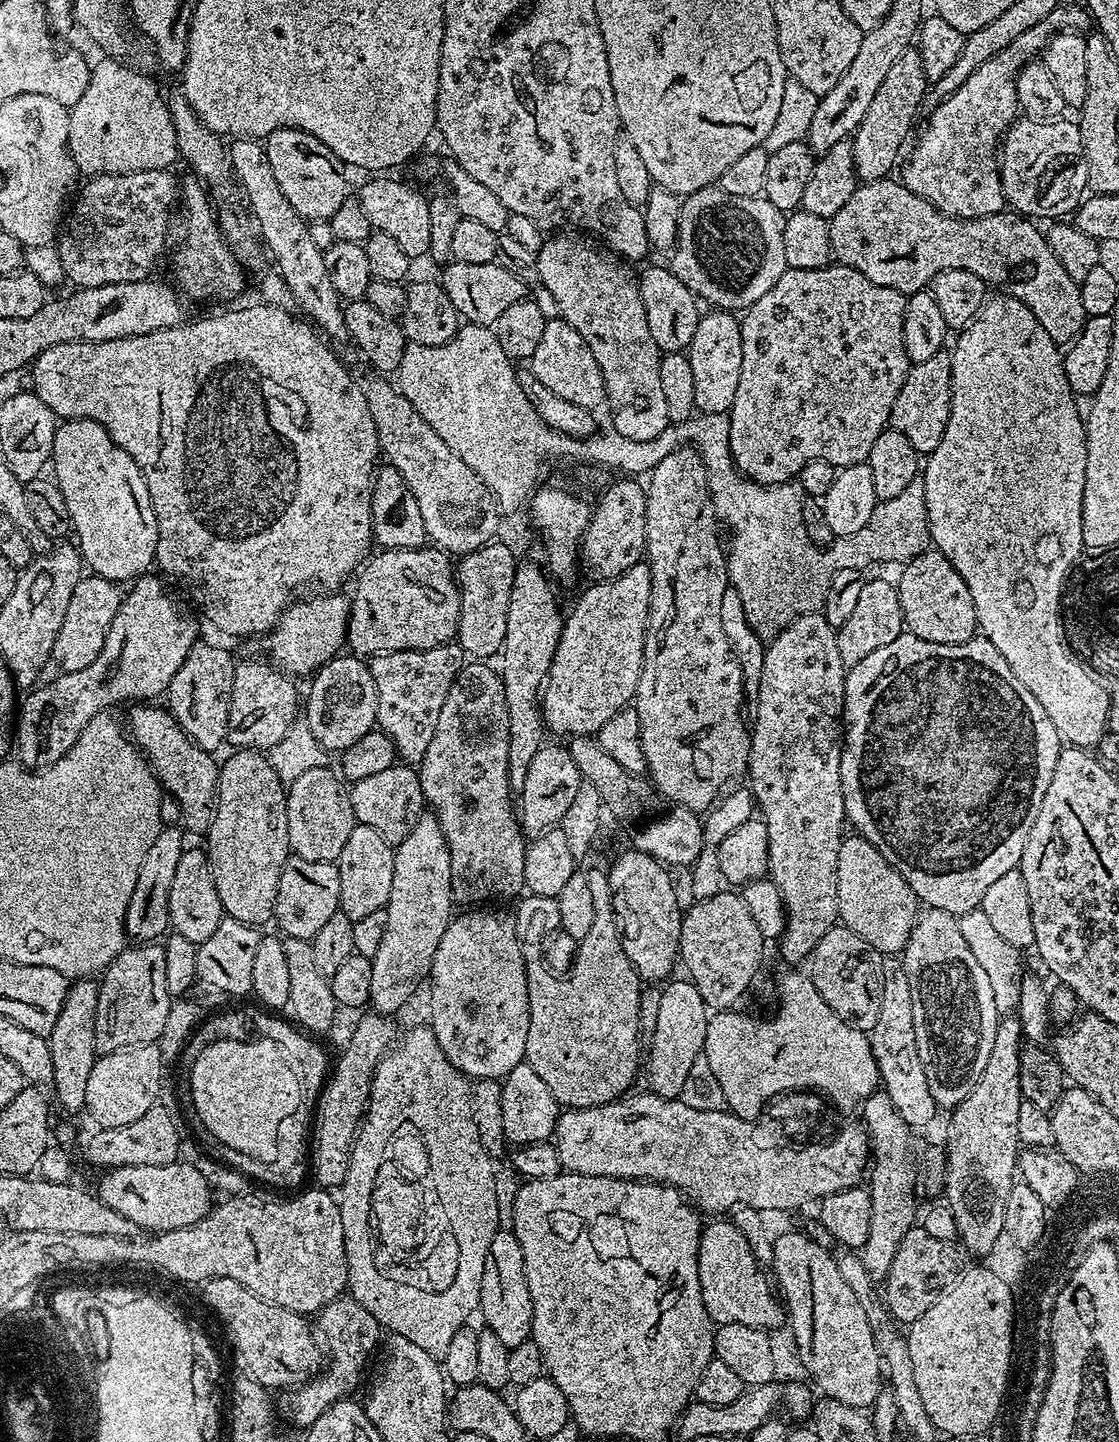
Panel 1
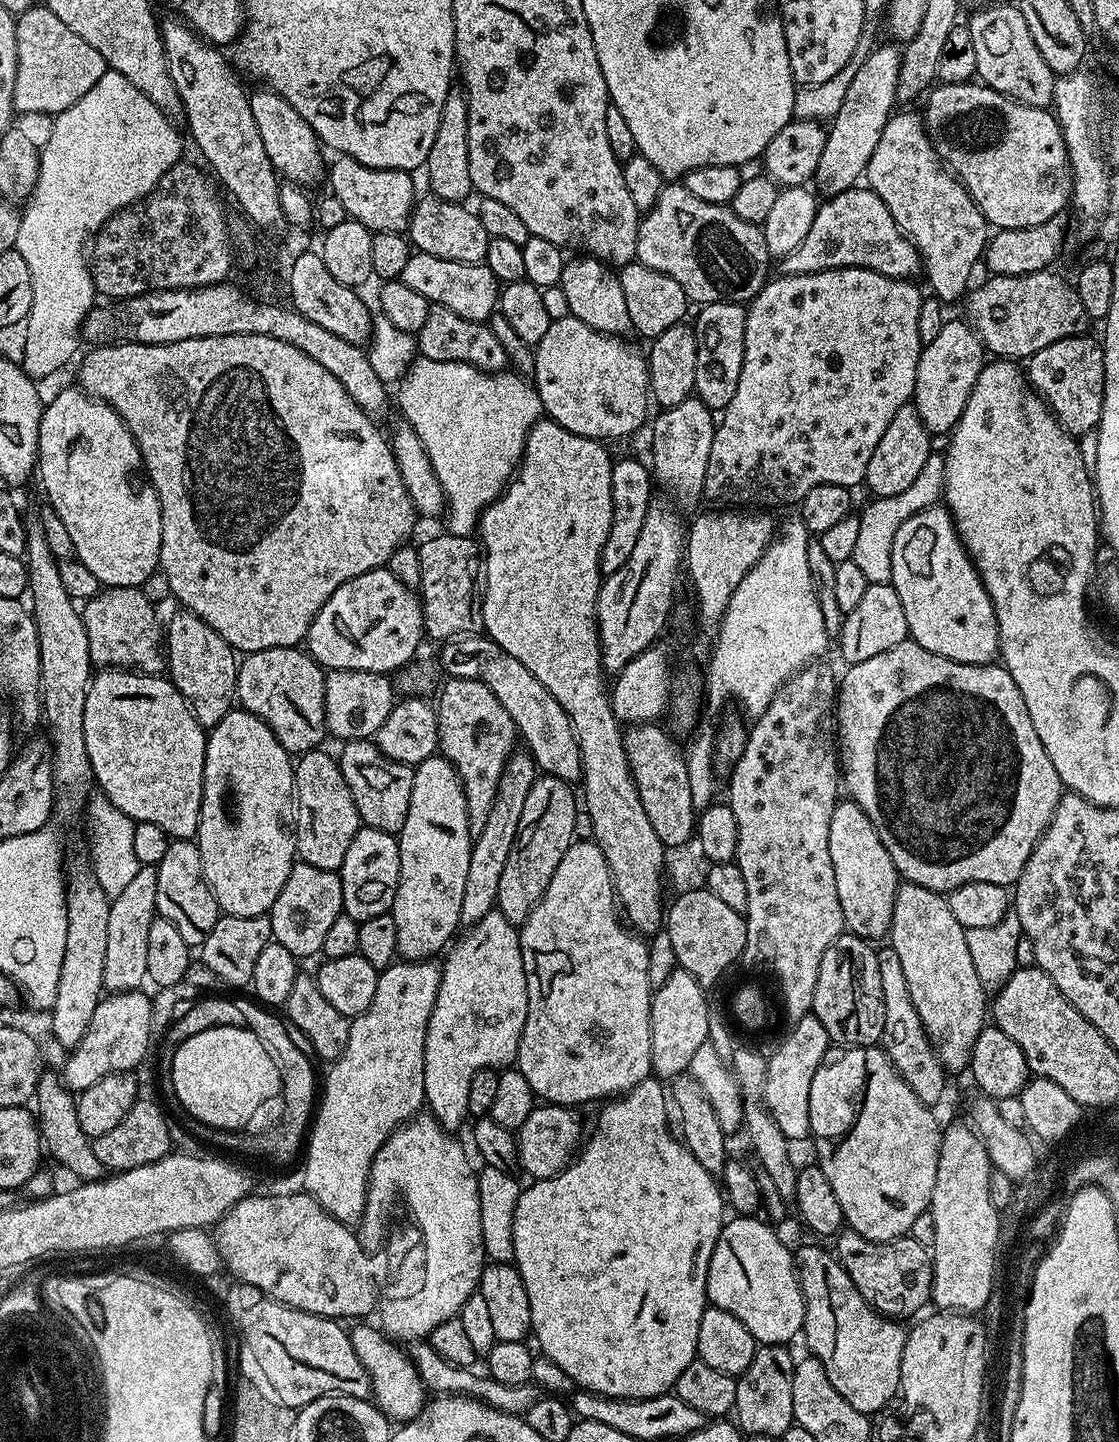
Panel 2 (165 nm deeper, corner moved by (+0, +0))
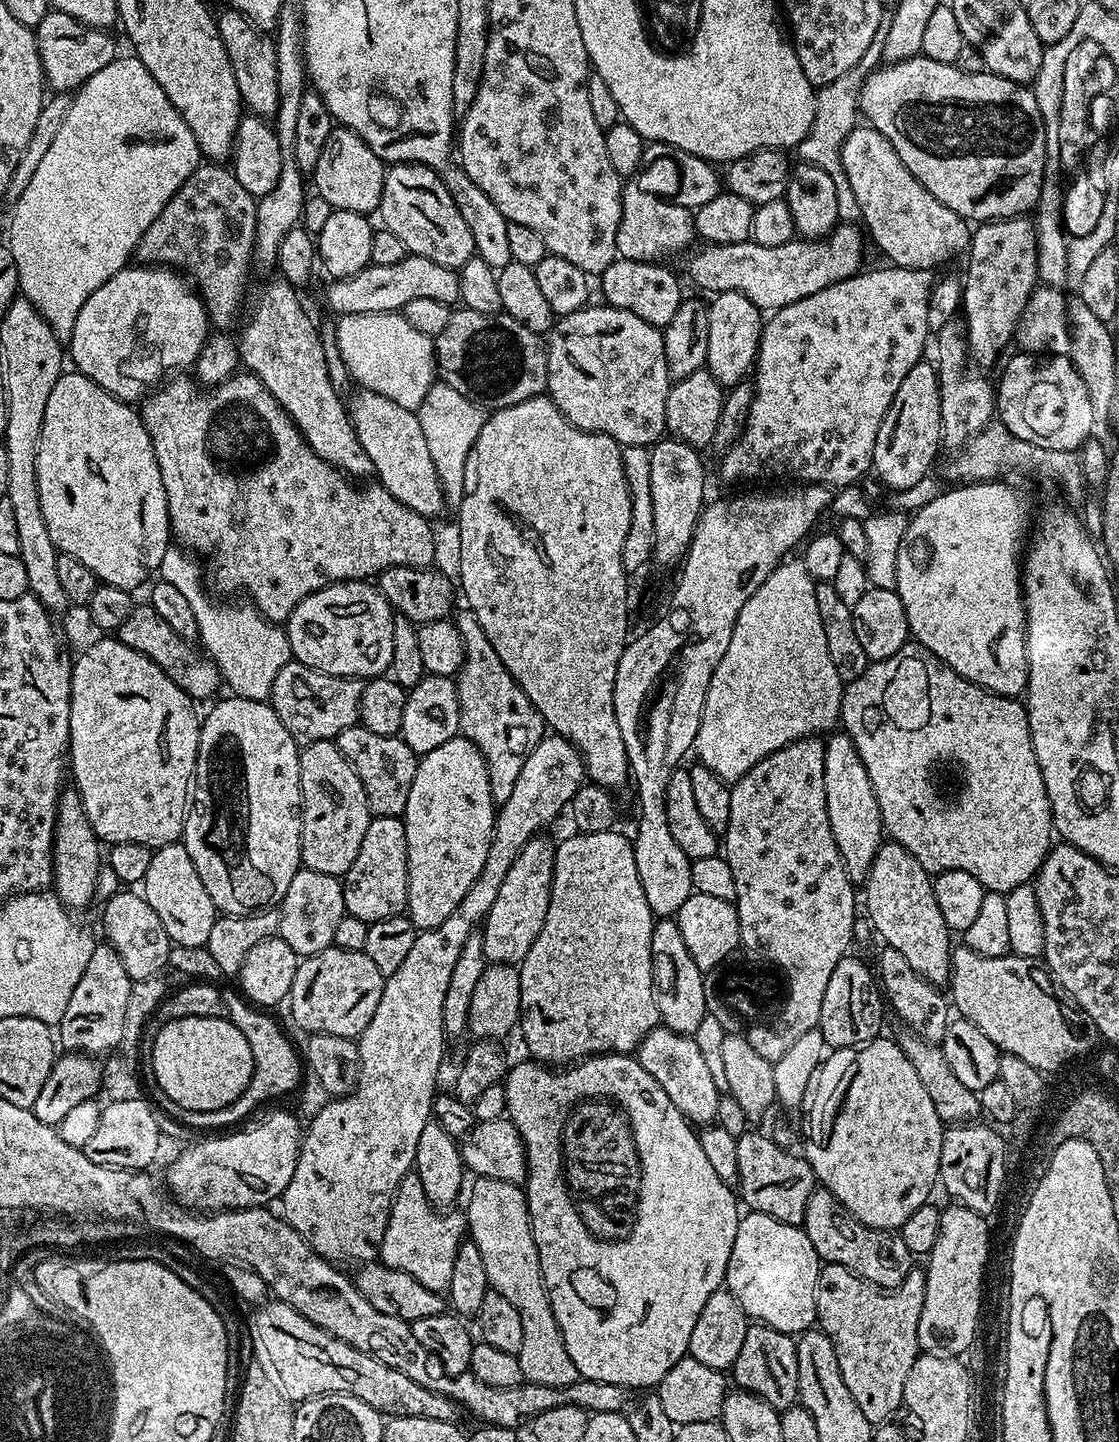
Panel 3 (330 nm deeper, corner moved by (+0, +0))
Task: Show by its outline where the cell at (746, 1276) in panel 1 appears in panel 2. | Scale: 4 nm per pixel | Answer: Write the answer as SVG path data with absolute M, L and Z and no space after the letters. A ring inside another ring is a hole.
M733 1215L718 1234L718 1242L714 1242L714 1254L710 1254L710 1266L706 1274L706 1294L708 1304L718 1310L726 1310L726 1314L734 1314L746 1330L756 1339L757 1345L787 1345L801 1335L804 1326L804 1295L800 1289L800 1278L796 1274L796 1261L793 1249L787 1248L780 1241L780 1236L760 1218L753 1216Z

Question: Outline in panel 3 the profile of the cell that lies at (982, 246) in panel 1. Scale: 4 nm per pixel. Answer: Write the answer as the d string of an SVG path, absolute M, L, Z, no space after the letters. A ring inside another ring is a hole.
M840 222L823 238L793 238L782 246L762 246L751 238L733 244L708 244L701 252L691 253L693 256L688 260L688 276L698 287L705 288L708 294L737 292L750 298L756 308L775 310L816 294L818 290L826 290L826 286L834 282L856 275L862 268L860 259L864 256L864 240L866 244L865 233L855 223Z

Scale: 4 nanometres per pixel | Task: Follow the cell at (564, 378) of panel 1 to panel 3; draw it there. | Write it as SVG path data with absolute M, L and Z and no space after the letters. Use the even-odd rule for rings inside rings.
M585 306L574 310L574 314L566 314L559 317L553 323L552 331L547 333L546 343L548 345L548 387L547 395L554 402L557 413L563 416L567 423L573 424L575 428L579 428L581 432L597 432L605 438L615 442L620 446L630 444L643 444L651 446L665 435L666 429L666 398L670 387L670 377L668 375L668 367L666 366L666 352L664 350L664 334L661 329L656 328L650 322L642 322L642 318L638 318L638 314L630 314L630 310L622 310L611 306L603 306L604 308L592 308L593 306Z

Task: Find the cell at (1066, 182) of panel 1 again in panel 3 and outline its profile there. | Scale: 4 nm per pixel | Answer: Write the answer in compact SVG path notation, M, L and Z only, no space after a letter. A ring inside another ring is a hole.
M926 55L911 56L908 60L899 60L897 64L885 63L877 67L876 71L869 73L864 79L864 84L860 87L859 111L862 113L869 125L877 128L884 137L894 146L898 158L942 202L942 206L950 206L954 214L964 217L969 222L987 222L989 220L1008 220L1011 216L1023 216L1031 213L1039 205L1040 196L1043 194L1044 177L1046 175L1046 161L1048 159L1048 149L1050 147L1050 132L1044 127L1044 119L1040 113L1040 104L1036 101L1035 91L1031 87L1023 84L1015 84L1006 78L996 76L990 71L982 71L978 74L966 74L956 68L955 63L943 64L932 61Z

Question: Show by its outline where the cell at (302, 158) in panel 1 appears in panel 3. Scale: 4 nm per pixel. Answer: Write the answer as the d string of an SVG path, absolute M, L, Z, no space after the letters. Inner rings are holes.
M225 7L223 11L224 13L216 16L216 25L218 34L222 38L222 46L226 46L230 66L234 66L234 79L238 82L241 105L251 115L275 117L278 110L276 41L269 33L263 32L255 24L249 22L242 13L235 12L230 7Z

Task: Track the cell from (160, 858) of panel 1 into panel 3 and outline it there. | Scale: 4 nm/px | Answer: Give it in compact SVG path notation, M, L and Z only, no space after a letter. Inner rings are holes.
M97 943L90 954L90 962L86 962L86 970L82 970L82 978L78 978L78 986L74 986L74 994L70 994L66 1014L60 1019L59 1043L65 1049L85 1054L108 1054L116 1050L122 1038L123 1019L133 983L111 944Z

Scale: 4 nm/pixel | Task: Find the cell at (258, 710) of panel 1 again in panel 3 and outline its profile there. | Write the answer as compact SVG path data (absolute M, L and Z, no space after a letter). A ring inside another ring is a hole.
M293 658L286 666L282 666L282 670L278 670L278 676L274 678L272 686L270 703L272 709L278 714L282 726L286 726L286 730L290 730L290 734L296 740L297 745L313 744L319 740L335 741L339 732L359 721L360 699L364 693L364 685L365 681L363 679L322 674L310 666L299 664Z

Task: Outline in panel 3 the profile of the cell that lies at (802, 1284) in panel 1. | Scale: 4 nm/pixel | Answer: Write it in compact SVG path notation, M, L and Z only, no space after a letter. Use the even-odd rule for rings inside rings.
M824 1264L818 1274L816 1324L821 1332L827 1334L830 1342L834 1342L834 1354L838 1354L838 1370L842 1370L842 1382L846 1382L846 1390L850 1390L850 1398L858 1402L862 1414L866 1414L874 1426L891 1421L895 1417L892 1415L901 1411L906 1378L910 1378L910 1370L917 1356L921 1355L918 1318L922 1318L922 1302L926 1294L924 1273L923 1267L913 1266L902 1283L891 1290L877 1288L875 1284L846 1270L846 1266L837 1264Z

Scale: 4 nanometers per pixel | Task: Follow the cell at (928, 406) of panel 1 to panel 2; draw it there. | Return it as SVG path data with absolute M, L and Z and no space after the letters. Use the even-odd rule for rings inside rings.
M945 319L934 342L923 345L920 349L911 403L915 404L918 418L922 418L929 434L948 434L956 427L962 418L962 410L966 410L974 382L978 382L978 374L982 374L986 363L986 349L979 335L971 324L960 320Z

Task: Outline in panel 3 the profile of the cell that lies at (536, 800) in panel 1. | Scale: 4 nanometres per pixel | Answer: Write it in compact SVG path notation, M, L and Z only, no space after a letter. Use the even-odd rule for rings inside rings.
M548 834L531 836L526 846L522 846L518 858L514 858L514 866L510 866L506 873L506 882L502 882L498 889L494 906L490 906L482 921L485 961L516 966L526 958L526 954L530 954L530 946L534 946L534 938L538 938L542 922L546 922L555 857L556 844Z

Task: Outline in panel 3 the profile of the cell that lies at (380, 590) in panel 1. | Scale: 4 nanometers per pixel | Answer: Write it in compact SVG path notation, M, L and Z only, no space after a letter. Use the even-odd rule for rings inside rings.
M341 580L302 598L288 615L286 631L293 657L322 674L380 678L392 667L394 609L375 583Z

